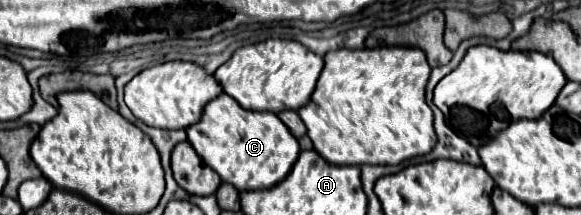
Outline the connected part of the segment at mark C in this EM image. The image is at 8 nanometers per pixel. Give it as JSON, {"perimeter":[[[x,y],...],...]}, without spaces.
{"perimeter":[[[221,93],[207,103],[199,123],[187,129],[187,139],[221,181],[231,183],[239,191],[269,189],[277,185],[289,173],[299,155],[297,139],[275,113],[247,111],[227,93]]]}

